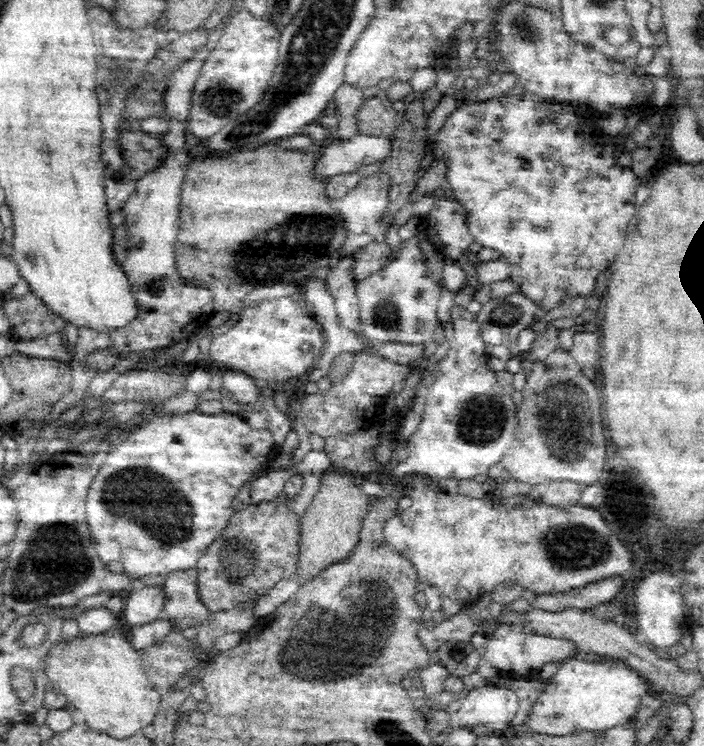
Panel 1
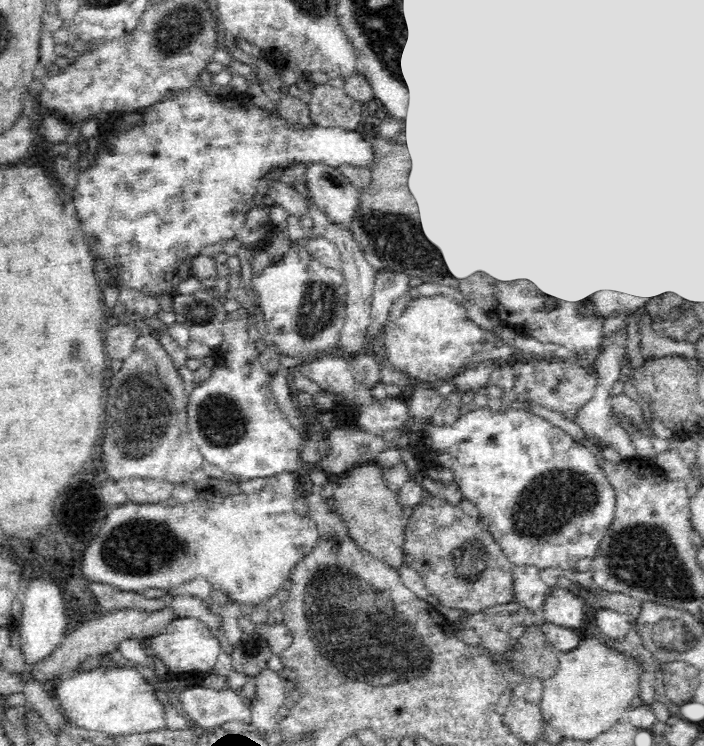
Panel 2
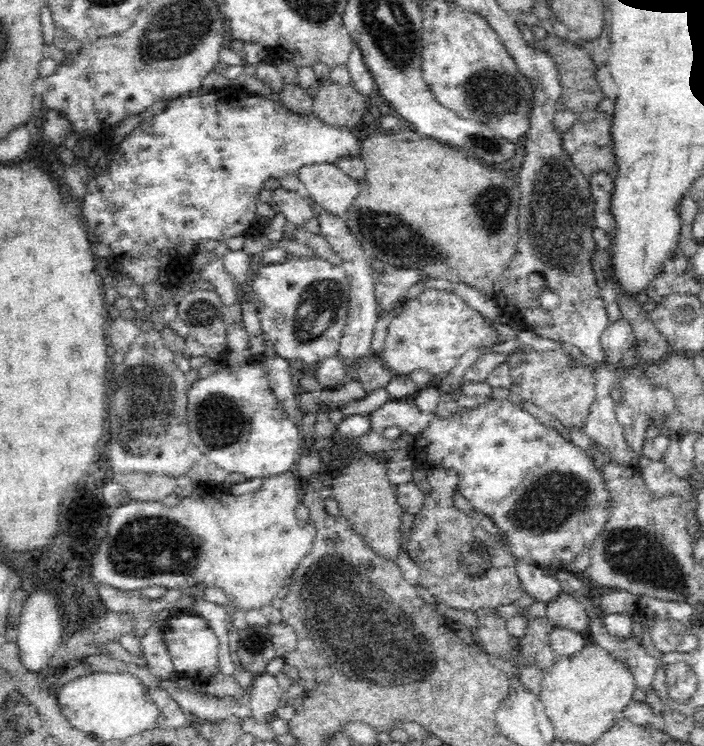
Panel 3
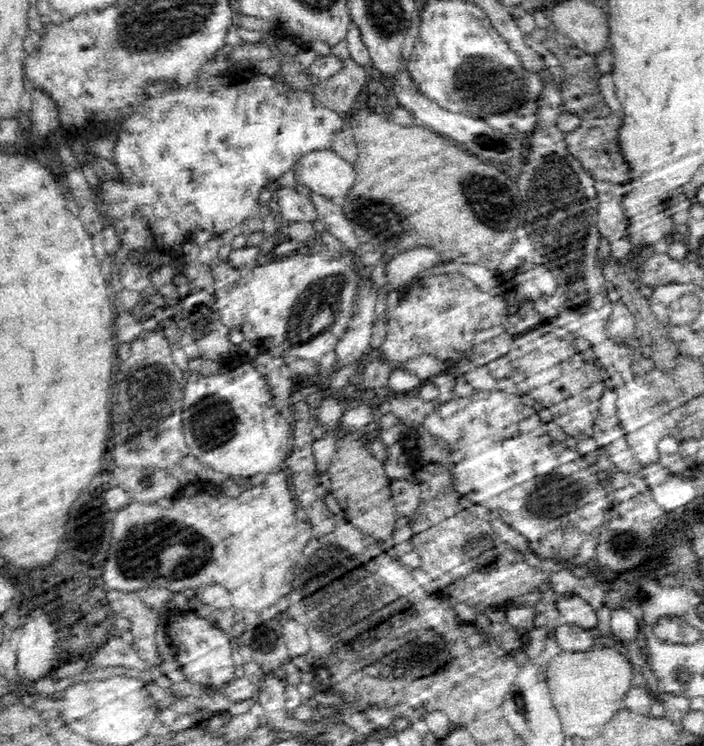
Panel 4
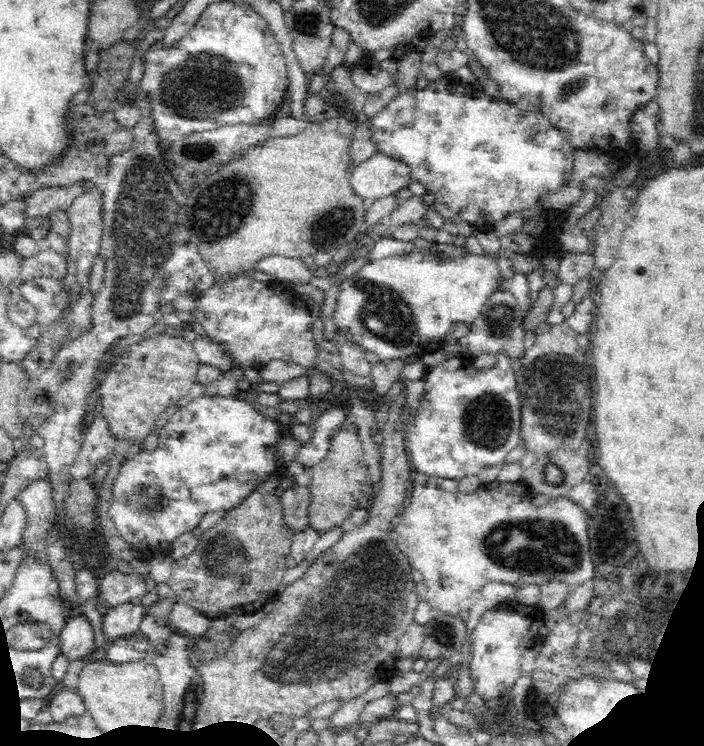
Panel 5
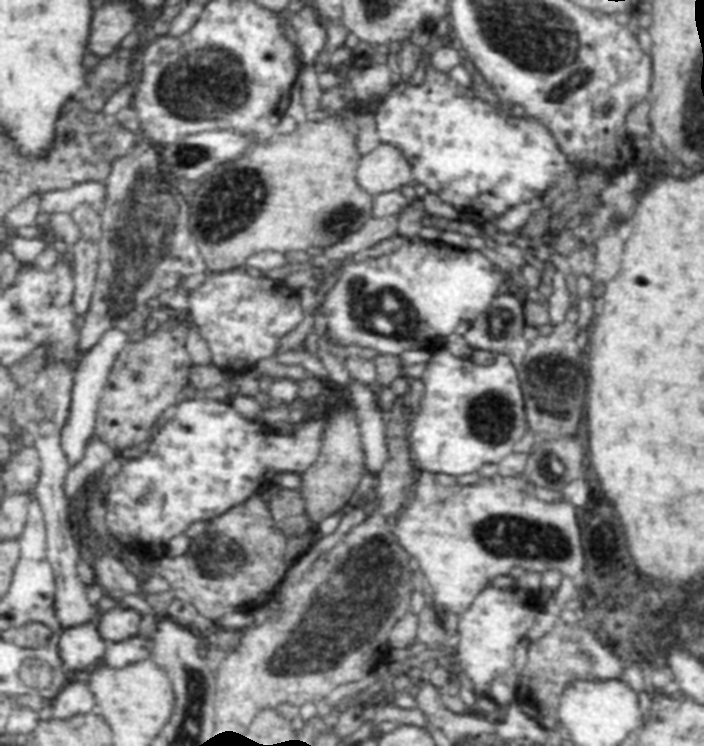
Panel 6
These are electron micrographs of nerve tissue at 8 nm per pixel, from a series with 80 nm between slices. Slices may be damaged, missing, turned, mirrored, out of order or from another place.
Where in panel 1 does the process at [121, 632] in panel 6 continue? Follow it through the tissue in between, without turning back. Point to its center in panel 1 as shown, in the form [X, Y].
[142, 607]

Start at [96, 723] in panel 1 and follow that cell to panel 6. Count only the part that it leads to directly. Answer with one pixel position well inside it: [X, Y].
[137, 701]

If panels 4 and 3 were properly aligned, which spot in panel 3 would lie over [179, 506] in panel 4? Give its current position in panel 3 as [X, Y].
[181, 504]

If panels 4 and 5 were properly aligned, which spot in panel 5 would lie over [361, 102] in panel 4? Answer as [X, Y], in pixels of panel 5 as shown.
[337, 114]

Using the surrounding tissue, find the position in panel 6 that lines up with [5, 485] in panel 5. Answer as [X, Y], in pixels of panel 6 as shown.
[1, 489]

